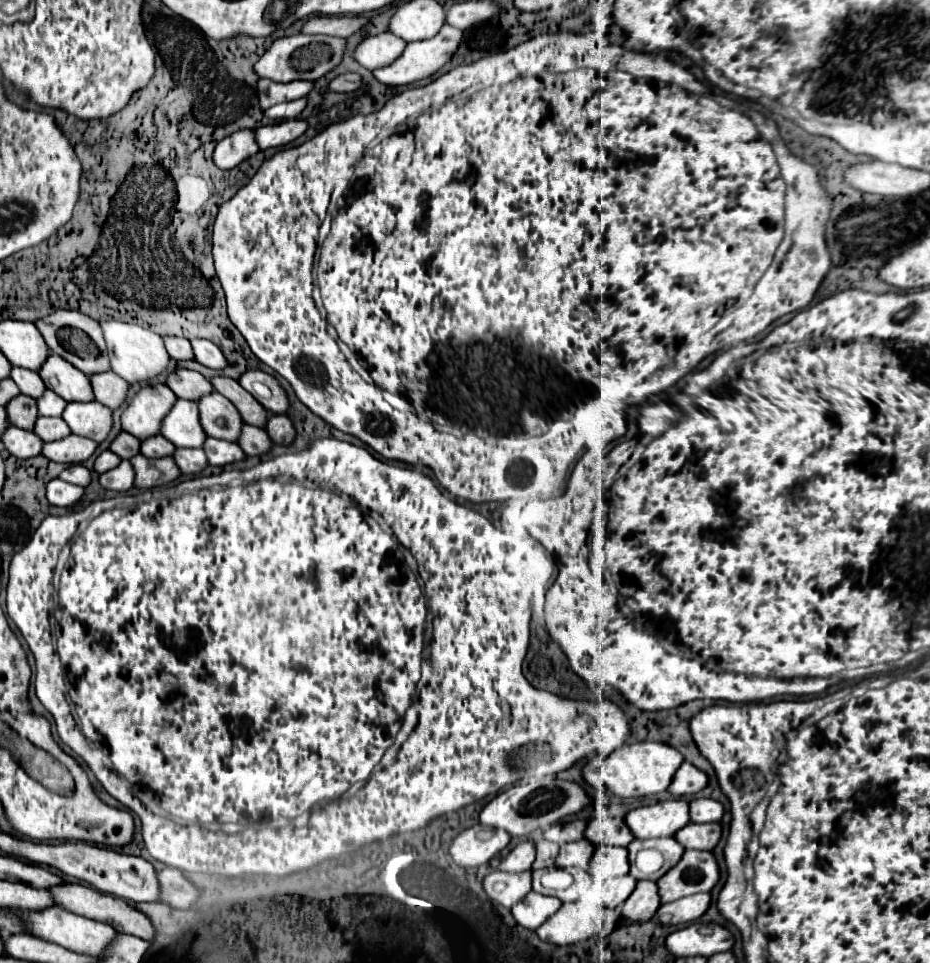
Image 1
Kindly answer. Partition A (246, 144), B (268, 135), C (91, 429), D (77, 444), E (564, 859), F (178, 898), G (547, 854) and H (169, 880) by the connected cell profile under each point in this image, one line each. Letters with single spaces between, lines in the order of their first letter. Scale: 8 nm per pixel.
A
B
C
D
E
F H
G

